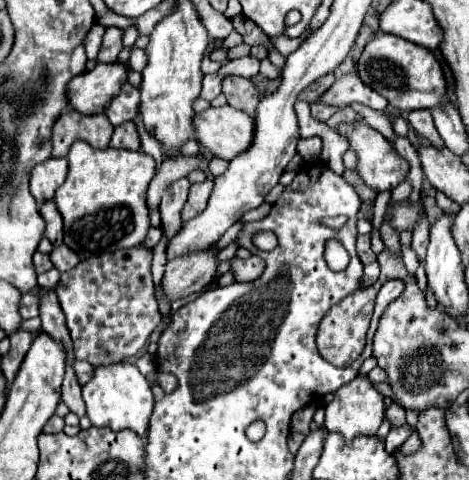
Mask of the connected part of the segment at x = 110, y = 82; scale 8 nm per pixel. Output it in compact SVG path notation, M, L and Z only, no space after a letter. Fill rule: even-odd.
M97 63L87 73L69 83L69 103L79 113L103 113L123 83L127 83L127 63Z

